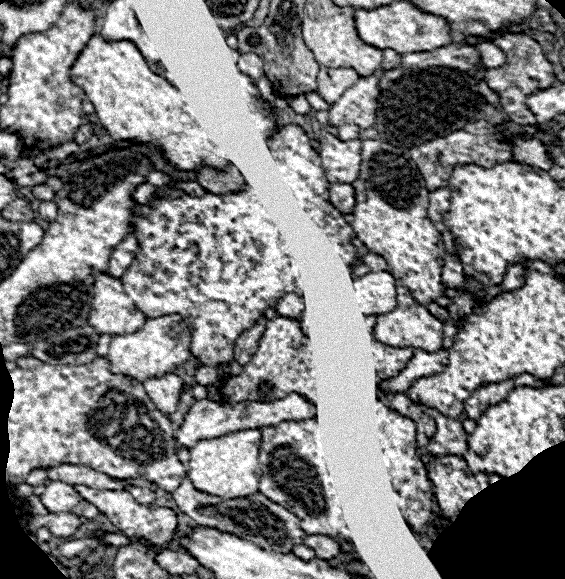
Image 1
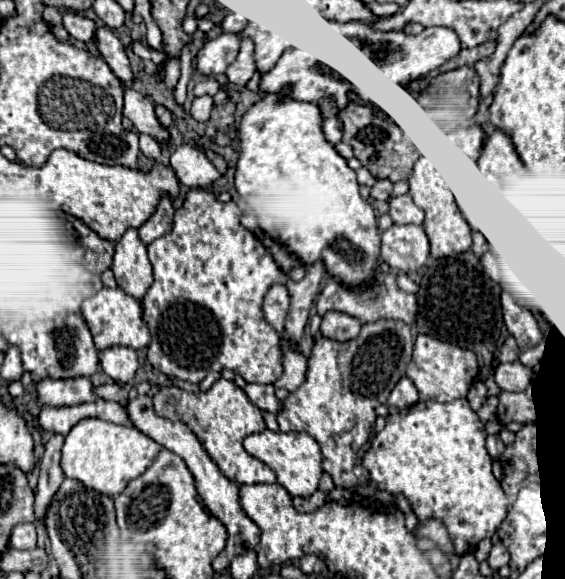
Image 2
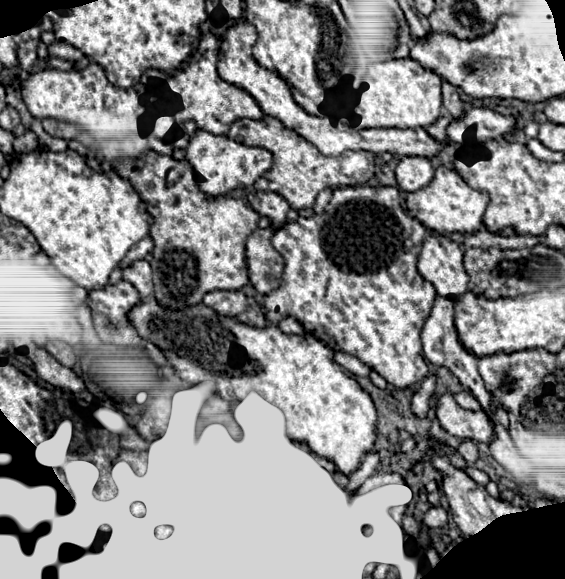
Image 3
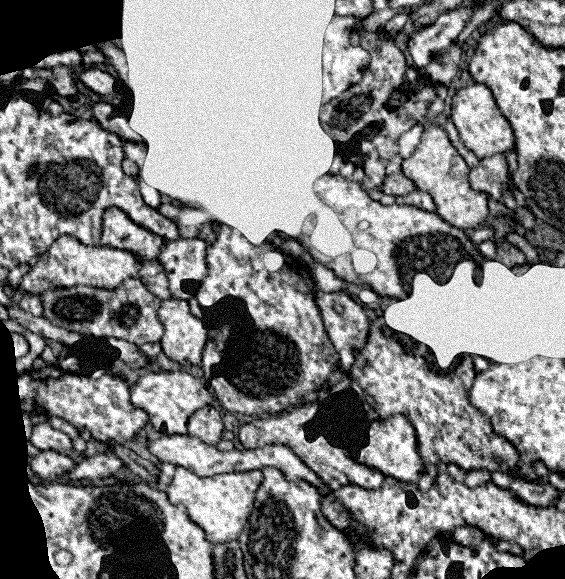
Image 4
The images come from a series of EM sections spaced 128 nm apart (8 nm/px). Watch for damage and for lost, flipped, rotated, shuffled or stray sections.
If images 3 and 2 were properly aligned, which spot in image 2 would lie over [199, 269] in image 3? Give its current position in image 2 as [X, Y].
[347, 372]

